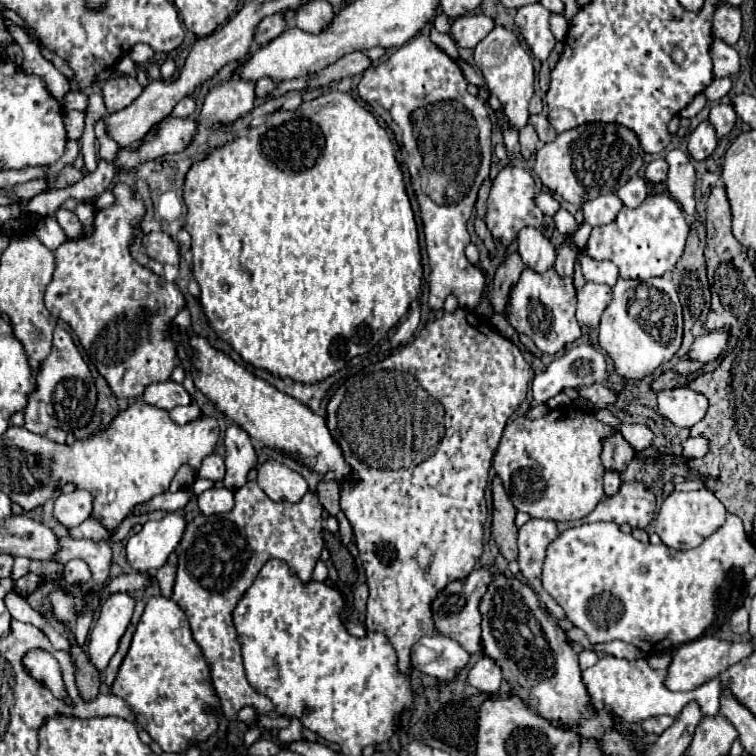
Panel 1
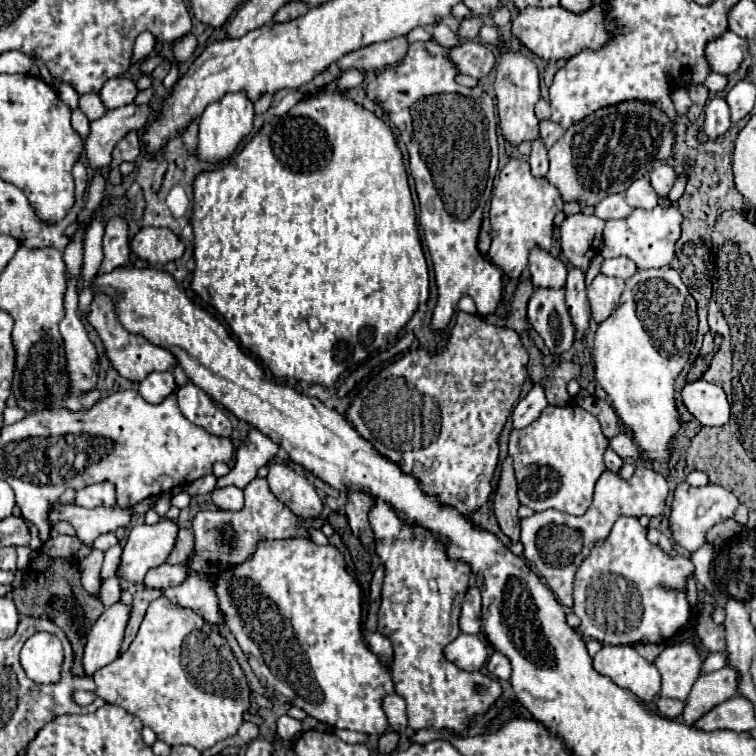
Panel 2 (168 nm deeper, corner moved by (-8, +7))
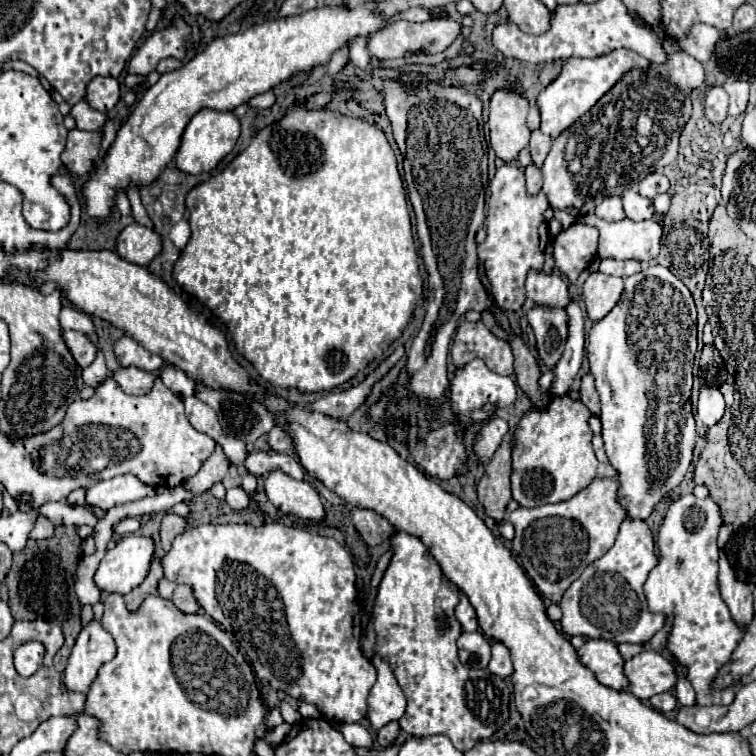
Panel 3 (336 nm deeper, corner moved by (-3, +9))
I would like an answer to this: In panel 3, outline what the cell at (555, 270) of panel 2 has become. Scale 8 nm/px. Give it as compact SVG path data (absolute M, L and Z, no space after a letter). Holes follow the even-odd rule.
M542 272L528 274L526 296L536 306L548 306L548 308L566 308L570 302L568 284L562 280L558 272L552 272L548 276Z

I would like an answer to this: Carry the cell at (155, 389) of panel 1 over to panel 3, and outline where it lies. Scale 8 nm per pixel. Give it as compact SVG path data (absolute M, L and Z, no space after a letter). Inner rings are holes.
M128 366L128 368L120 368L116 372L110 372L110 378L114 378L126 394L146 394L152 388L154 374Z

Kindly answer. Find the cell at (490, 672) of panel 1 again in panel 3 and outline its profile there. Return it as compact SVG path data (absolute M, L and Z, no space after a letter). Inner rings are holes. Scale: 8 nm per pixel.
M492 642L490 672L496 674L496 676L500 676L500 678L508 678L514 672L512 660L510 660L510 650L502 642Z

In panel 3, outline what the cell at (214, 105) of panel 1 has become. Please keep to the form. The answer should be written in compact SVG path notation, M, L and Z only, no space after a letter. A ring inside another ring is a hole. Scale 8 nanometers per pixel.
M200 110L188 126L184 128L182 142L176 154L176 168L184 174L202 174L210 172L218 166L218 162L232 152L236 140L240 136L240 120L232 112L218 112L218 110Z

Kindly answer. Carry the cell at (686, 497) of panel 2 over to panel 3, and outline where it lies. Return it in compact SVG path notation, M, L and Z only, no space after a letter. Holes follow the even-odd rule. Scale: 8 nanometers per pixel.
M686 494L670 504L658 532L658 566L652 568L644 584L648 610L674 618L668 632L668 650L688 670L688 680L696 690L698 706L728 706L732 704L742 680L726 686L724 690L712 688L718 672L726 666L744 636L720 596L718 588L718 528L722 526L720 512L712 498L698 500L694 494Z

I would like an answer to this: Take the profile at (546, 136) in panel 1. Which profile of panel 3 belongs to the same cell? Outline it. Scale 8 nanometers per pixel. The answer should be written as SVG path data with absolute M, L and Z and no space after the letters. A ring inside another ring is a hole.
M534 130L532 132L532 138L530 138L528 148L530 148L530 154L532 154L532 164L534 166L540 168L544 164L544 158L546 158L550 146L552 146L552 138L548 138L546 134L542 134L540 130Z

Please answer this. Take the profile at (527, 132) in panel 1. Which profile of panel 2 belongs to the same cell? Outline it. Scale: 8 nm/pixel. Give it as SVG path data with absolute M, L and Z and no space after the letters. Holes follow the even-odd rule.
M535 138L529 154L529 164L531 164L531 172L533 176L545 176L545 172L549 170L549 158L547 158L547 148L543 144L541 138Z

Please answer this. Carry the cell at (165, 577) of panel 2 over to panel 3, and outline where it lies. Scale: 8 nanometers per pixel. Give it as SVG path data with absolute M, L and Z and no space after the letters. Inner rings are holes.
M264 522L260 526L254 524L222 524L222 526L214 526L214 524L206 524L206 526L196 526L196 528L188 528L186 532L182 532L180 536L176 536L176 540L172 542L170 552L164 554L162 558L162 568L164 568L164 576L172 582L178 584L186 584L194 590L194 598L198 602L198 606L210 616L214 618L226 632L236 630L236 640L240 642L242 650L248 656L248 662L252 664L256 676L260 680L266 680L272 688L286 692L290 696L294 696L300 702L310 702L314 704L322 716L336 720L336 722L358 722L366 716L368 704L366 698L376 682L376 668L374 664L362 654L360 650L360 636L354 632L354 614L356 614L356 572L354 572L354 562L350 558L350 554L334 540L334 538L324 538L294 526L284 526L278 522ZM224 566L224 610L218 604L216 598L216 580L218 580L218 570Z

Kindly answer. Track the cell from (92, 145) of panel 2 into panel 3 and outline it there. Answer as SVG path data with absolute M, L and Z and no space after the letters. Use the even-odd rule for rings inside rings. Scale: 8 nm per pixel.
M78 128L68 132L68 142L62 152L62 166L72 176L86 176L100 150L100 132L82 132Z

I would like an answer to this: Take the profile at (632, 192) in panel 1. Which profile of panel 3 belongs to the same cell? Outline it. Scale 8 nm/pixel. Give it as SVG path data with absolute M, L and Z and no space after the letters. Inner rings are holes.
M630 188L624 196L624 212L630 220L640 222L640 220L652 220L654 218L654 208L652 208L652 200L648 198L640 198L640 194L636 194L634 188Z

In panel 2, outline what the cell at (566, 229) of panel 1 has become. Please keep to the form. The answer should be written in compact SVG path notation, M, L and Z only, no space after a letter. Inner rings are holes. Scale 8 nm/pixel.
M573 214L563 220L561 230L561 252L577 268L587 270L591 258L601 248L601 232L605 222L597 216Z

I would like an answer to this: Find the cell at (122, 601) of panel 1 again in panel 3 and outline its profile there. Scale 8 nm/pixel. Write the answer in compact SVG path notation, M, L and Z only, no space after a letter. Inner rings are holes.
M92 620L78 636L68 666L64 670L64 686L70 692L86 694L90 684L96 680L102 664L110 662L116 654L114 638L102 628L100 622Z

